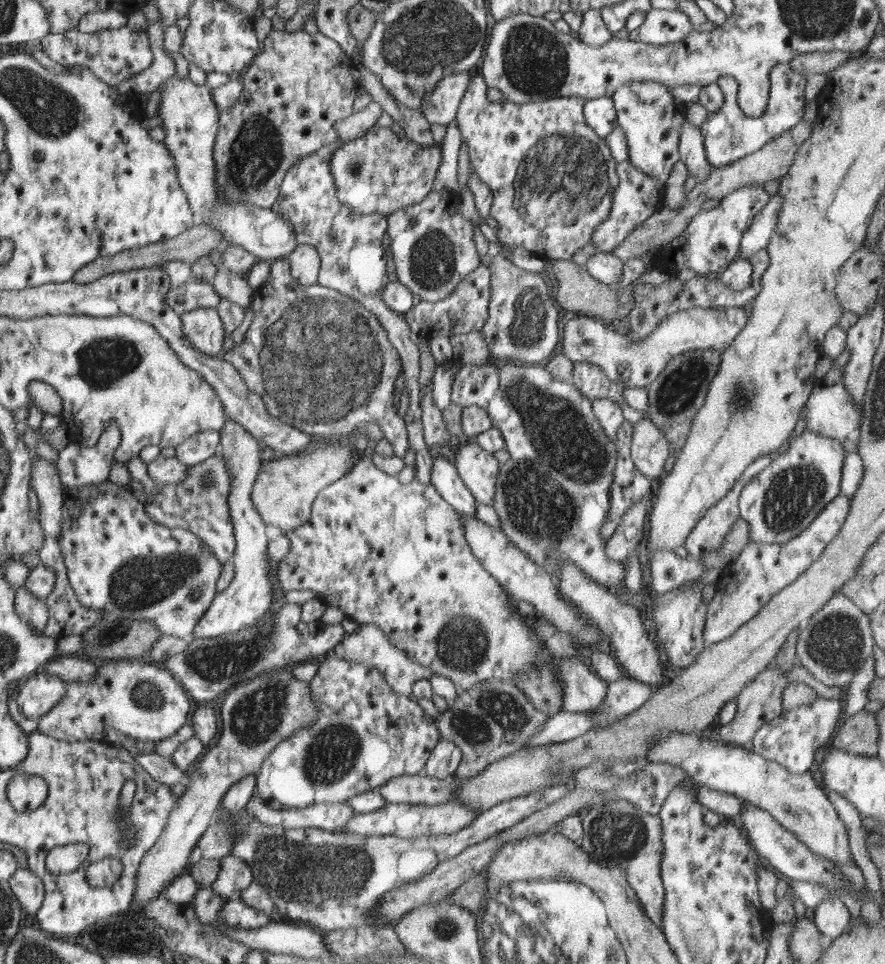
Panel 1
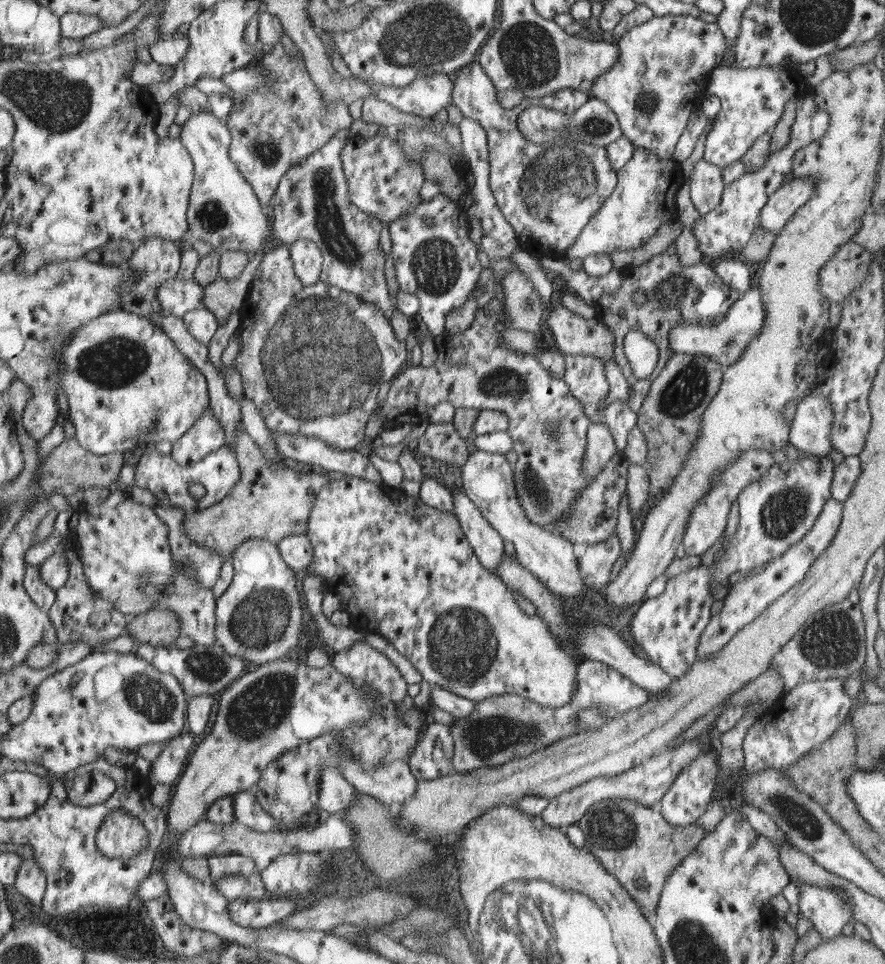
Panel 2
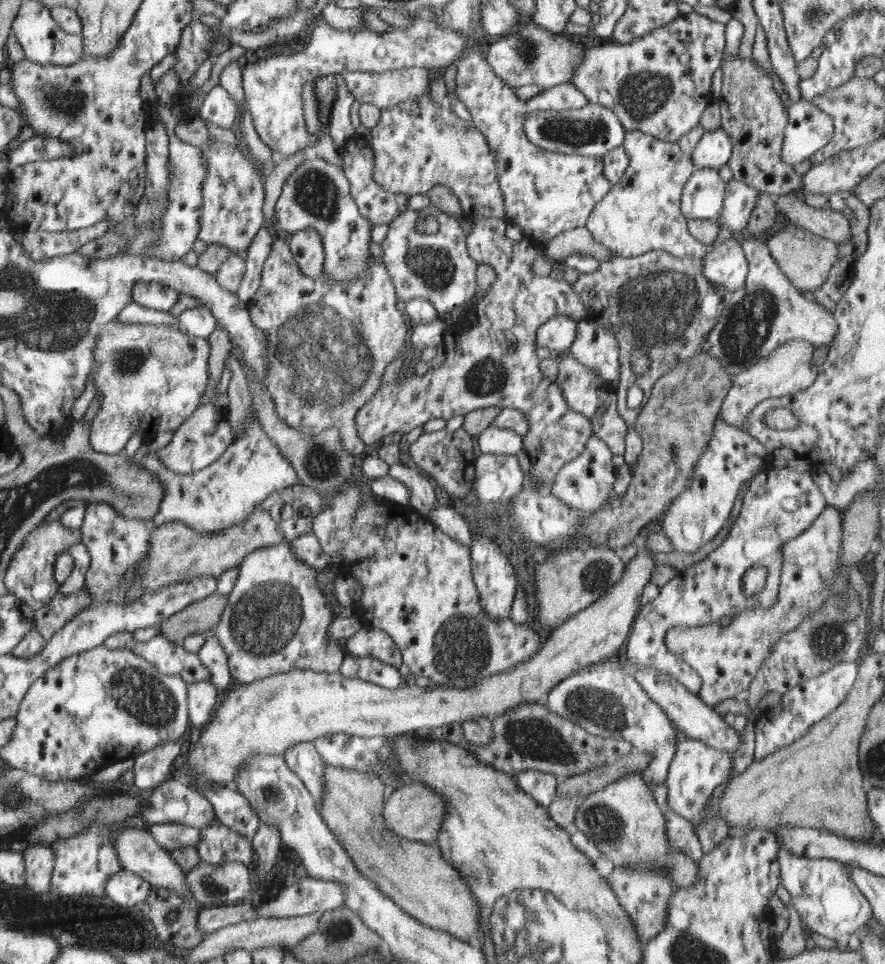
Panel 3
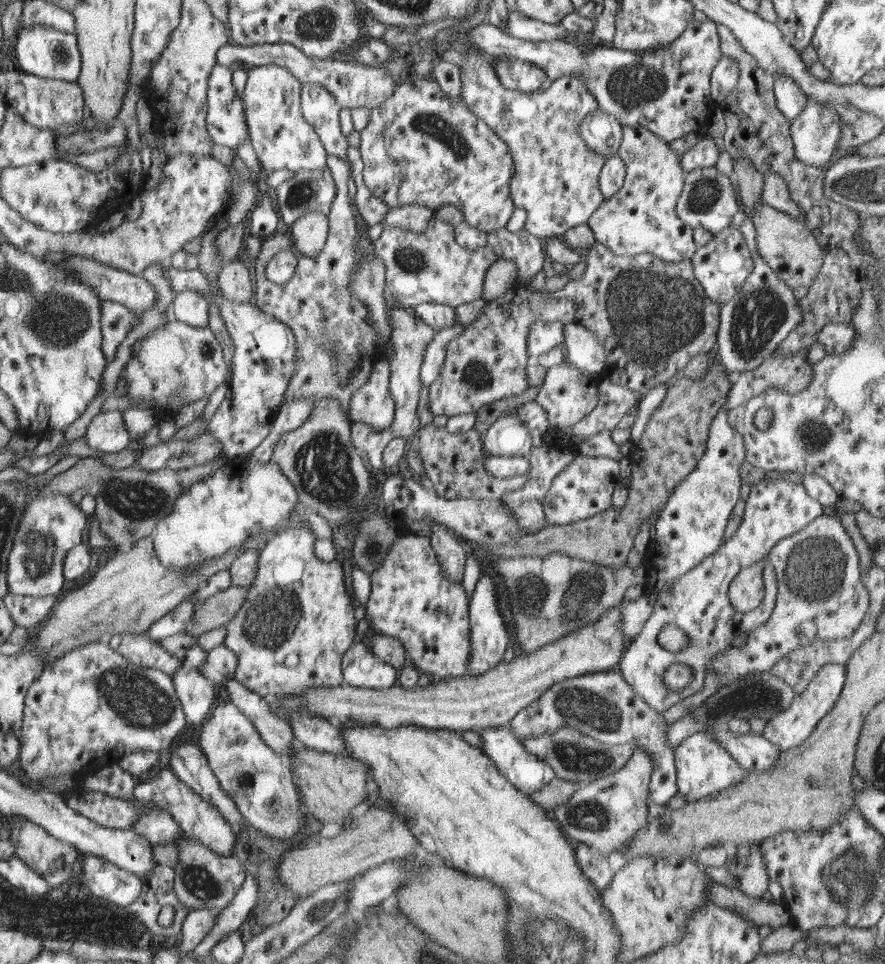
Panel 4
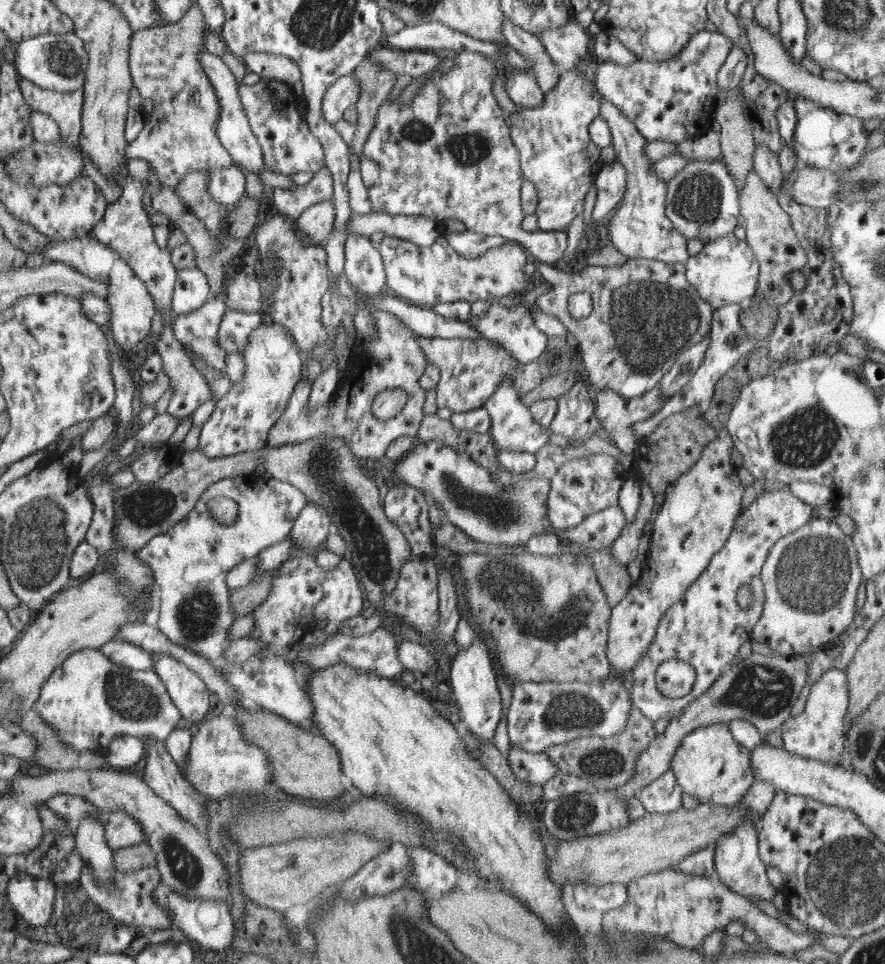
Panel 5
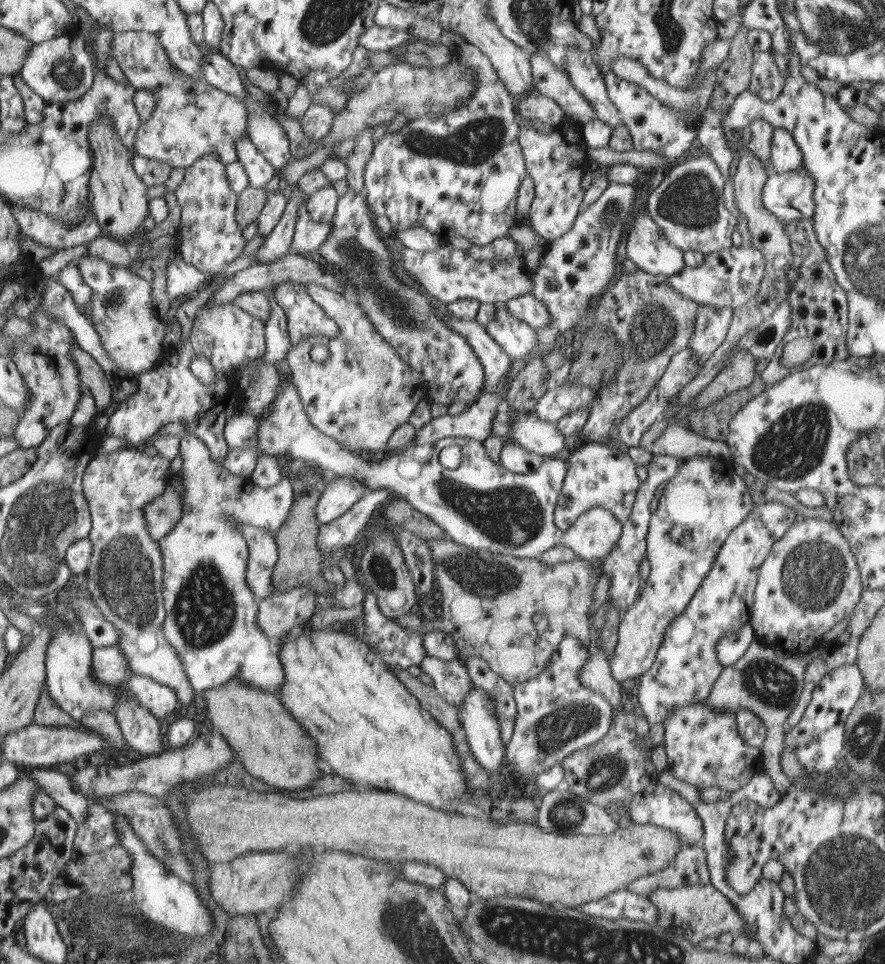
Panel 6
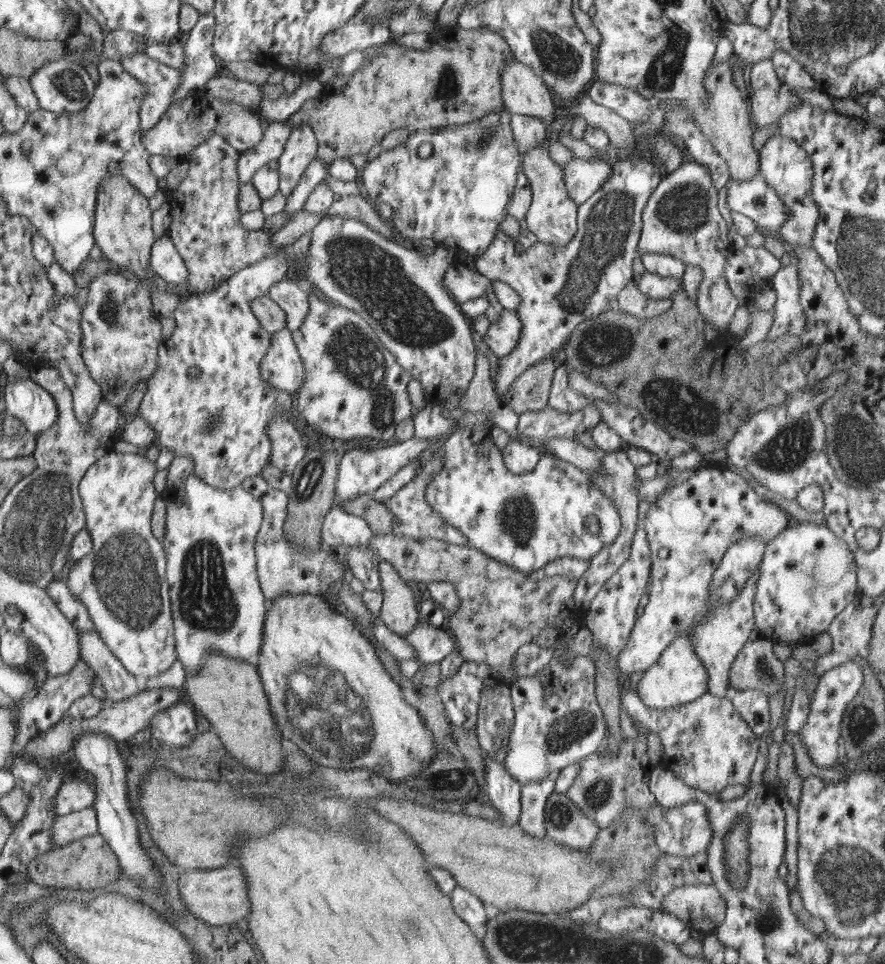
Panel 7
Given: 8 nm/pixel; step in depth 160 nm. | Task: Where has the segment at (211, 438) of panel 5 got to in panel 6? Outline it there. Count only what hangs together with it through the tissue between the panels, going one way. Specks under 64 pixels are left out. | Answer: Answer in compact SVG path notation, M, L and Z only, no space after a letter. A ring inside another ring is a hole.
M286 366L280 376L283 380L281 392L268 407L269 412L257 419L257 446L229 448L231 452L222 462L232 474L249 478L260 453L273 457L280 453L290 454L301 460L315 462L319 468L324 468L333 475L354 477L357 481L362 481L367 490L392 491L395 497L404 498L416 510L432 519L448 538L464 546L522 558L539 558L546 550L566 546L584 562L604 560L621 537L623 523L614 513L602 507L586 510L568 530L557 527L556 504L569 472L569 462L565 456L545 458L540 468L523 475L494 463L484 443L478 439L448 437L432 444L412 443L382 461L365 461L354 451L345 449L334 438L312 426ZM451 444L460 446L462 452L461 463L453 470L444 468L438 461L440 451Z

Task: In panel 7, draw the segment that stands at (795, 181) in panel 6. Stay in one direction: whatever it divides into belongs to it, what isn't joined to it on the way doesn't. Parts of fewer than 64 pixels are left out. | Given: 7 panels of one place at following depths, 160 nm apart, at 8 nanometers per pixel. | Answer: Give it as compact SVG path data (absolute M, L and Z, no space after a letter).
M760 174L746 182L730 179L726 187L727 208L754 220L761 232L778 232L787 223L791 210Z

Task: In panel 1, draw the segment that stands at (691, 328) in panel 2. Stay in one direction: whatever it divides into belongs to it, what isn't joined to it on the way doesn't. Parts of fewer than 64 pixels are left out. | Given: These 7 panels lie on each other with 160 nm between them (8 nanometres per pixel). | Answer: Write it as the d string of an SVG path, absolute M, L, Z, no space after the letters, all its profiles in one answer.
M694 307L678 311L660 321L648 338L642 342L632 342L624 331L610 326L602 319L577 314L564 324L562 353L575 363L594 363L600 366L610 379L624 387L647 388L648 385L667 367L670 357L690 352L715 348L724 352L727 346L737 337L749 319L750 310Z

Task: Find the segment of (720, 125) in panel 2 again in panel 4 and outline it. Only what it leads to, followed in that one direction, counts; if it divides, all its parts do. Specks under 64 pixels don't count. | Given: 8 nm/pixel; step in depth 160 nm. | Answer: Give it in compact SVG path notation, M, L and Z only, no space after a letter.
M706 135L701 138L693 148L681 153L682 171L688 173L693 169L715 167L720 160L720 152L722 152L719 144L715 136Z

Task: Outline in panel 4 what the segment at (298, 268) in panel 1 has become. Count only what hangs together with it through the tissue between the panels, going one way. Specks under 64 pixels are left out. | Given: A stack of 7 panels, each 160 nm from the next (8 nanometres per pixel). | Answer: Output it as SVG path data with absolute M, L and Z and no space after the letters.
M321 212L306 213L294 222L292 238L300 254L316 258L325 248L329 236L329 217Z

